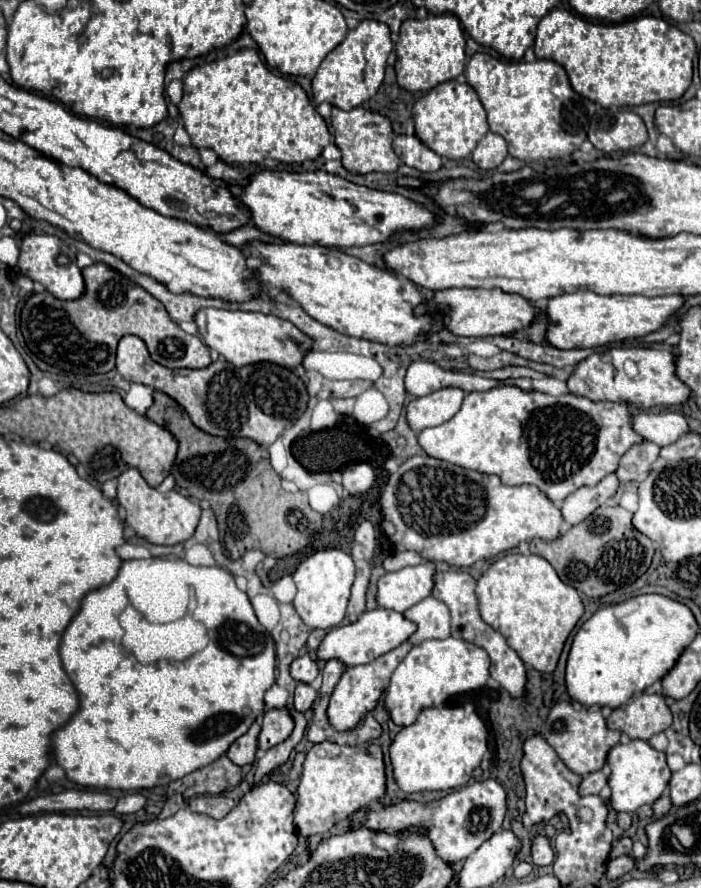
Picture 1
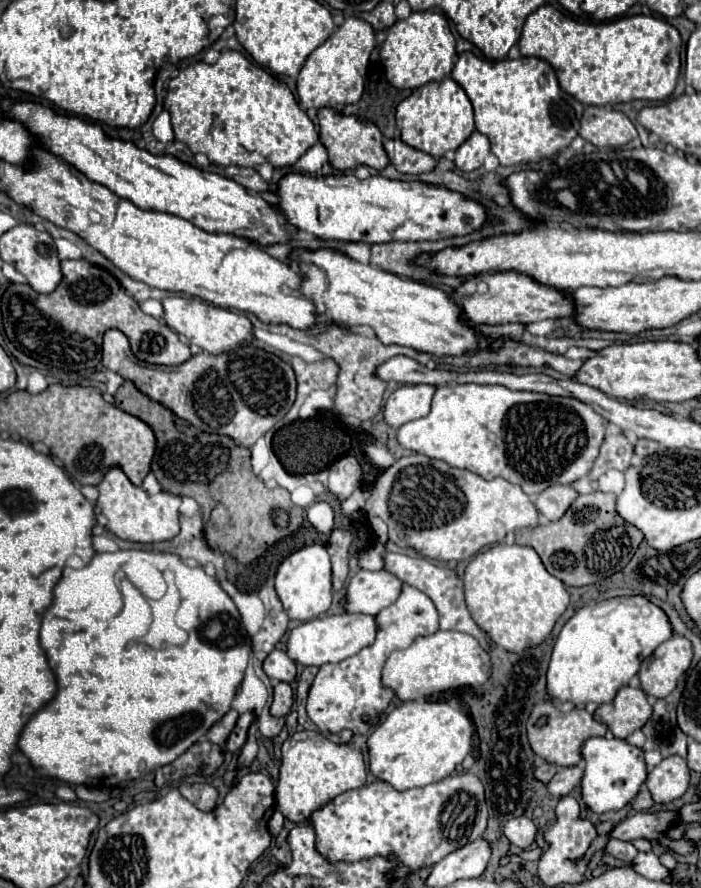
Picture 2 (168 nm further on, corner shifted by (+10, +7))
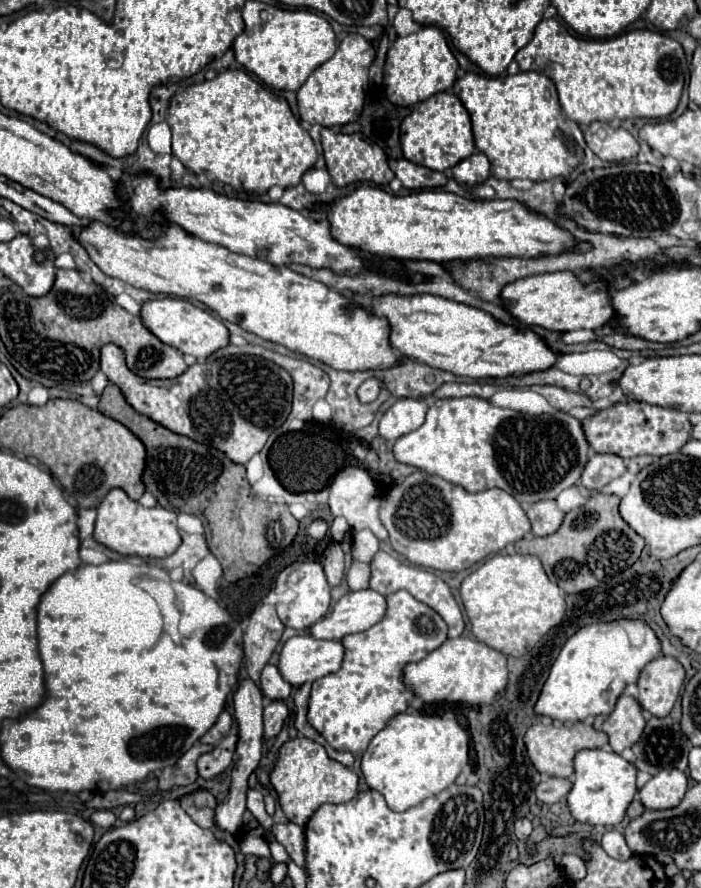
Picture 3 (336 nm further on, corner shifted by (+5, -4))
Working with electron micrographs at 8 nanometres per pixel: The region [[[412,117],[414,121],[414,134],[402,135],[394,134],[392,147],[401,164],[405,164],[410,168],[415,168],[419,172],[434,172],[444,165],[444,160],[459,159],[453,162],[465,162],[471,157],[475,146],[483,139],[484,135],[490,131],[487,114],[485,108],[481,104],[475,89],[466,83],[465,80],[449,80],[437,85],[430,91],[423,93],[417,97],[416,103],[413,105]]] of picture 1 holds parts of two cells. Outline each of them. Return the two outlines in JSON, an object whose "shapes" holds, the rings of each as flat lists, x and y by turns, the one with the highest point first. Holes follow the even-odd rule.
{"shapes":[[[462,78,444,81,419,95,413,105,412,117,414,134,445,161,459,159,453,162,465,162,463,159,471,157,475,146,490,131,481,100,475,89]],[[394,134,392,147,401,164,419,172,434,172,444,165,444,160,429,149,415,134]]]}

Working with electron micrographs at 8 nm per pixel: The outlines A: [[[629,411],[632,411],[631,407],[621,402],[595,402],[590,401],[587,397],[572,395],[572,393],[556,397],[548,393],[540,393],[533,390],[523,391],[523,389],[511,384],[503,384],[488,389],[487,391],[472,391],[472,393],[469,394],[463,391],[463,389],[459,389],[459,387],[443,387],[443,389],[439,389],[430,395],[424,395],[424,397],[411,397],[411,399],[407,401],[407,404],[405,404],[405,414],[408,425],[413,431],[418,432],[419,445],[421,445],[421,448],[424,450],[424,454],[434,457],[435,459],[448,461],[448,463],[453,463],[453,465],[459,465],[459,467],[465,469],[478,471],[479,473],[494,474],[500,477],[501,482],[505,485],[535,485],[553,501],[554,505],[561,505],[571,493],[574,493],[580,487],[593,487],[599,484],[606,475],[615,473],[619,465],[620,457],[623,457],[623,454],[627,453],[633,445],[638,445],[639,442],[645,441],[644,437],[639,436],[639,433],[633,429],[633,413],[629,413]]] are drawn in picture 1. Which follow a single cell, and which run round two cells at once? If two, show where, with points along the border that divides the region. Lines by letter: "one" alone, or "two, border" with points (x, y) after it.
A: two, border (467, 394), (450, 418), (435, 426), (422, 428), (418, 432)

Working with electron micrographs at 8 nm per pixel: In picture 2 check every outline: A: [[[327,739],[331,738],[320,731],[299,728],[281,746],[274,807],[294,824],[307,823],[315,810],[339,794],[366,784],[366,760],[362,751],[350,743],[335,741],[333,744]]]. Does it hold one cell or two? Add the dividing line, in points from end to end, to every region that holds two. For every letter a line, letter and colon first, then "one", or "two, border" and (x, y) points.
A: one

